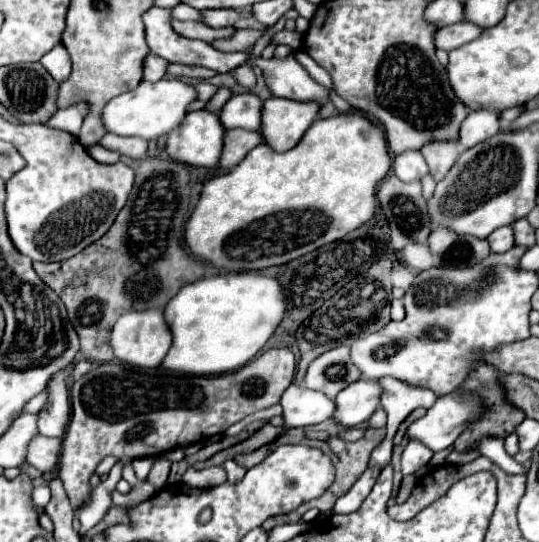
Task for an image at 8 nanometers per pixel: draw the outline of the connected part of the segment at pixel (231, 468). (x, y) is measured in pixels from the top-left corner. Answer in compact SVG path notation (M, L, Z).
M228 460L228 462L224 462L224 470L226 470L226 474L228 474L228 482L240 482L242 478L244 478L244 474L246 474L246 468L242 468L242 466L238 466L234 460Z

